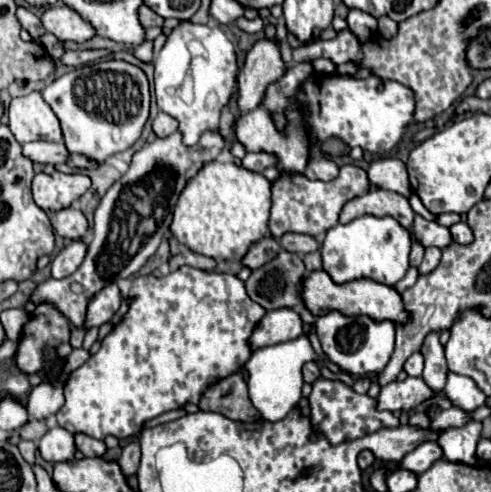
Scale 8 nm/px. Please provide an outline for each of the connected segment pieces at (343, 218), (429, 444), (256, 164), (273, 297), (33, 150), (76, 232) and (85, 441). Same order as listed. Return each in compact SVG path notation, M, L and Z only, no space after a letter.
M370 189L368 193L348 201L340 213L340 223L348 223L360 215L376 215L376 217L390 215L402 227L410 227L414 219L414 211L408 199L400 193L392 193L384 189Z
M424 441L420 443L412 453L408 453L404 457L404 461L400 461L400 469L408 469L412 471L414 475L420 475L424 473L436 459L444 457L442 449L438 447L438 443L434 441Z
M246 153L246 157L242 159L242 167L246 167L248 171L254 171L254 173L262 173L270 165L276 165L276 161L272 161L272 157L268 157L268 153Z
M280 251L260 269L254 269L246 279L246 293L266 311L302 305L304 263L296 253Z
M32 141L22 145L22 153L30 157L34 163L50 163L60 165L68 161L68 149L64 143L48 143L48 141Z
M72 207L60 209L56 213L48 213L48 217L50 217L56 233L60 233L62 237L82 239L88 231L88 219L78 209L72 209Z
M76 433L74 435L74 441L76 441L76 449L80 453L84 453L86 457L102 457L106 453L106 445L104 441L98 441L94 437L88 437L84 433Z

